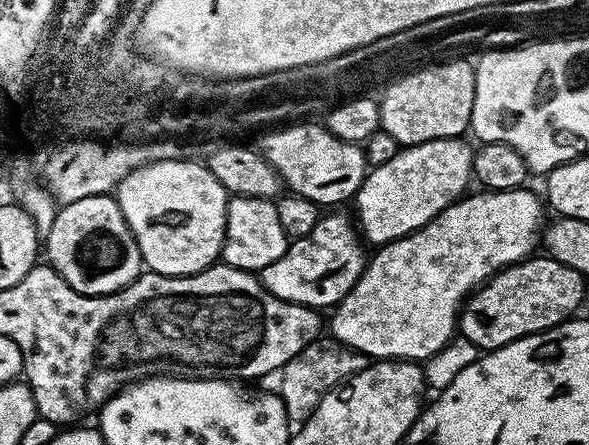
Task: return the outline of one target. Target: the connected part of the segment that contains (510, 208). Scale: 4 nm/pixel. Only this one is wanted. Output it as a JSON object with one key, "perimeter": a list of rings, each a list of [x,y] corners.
{"perimeter":[[[528,187],[476,192],[480,193],[469,192],[443,209],[430,223],[389,245],[379,246],[373,257],[371,254],[358,283],[354,283],[340,304],[331,310],[331,336],[335,340],[349,349],[365,353],[369,359],[423,363],[457,336],[460,311],[465,301],[499,269],[533,256],[546,225],[545,202],[541,198],[540,202]]]}

